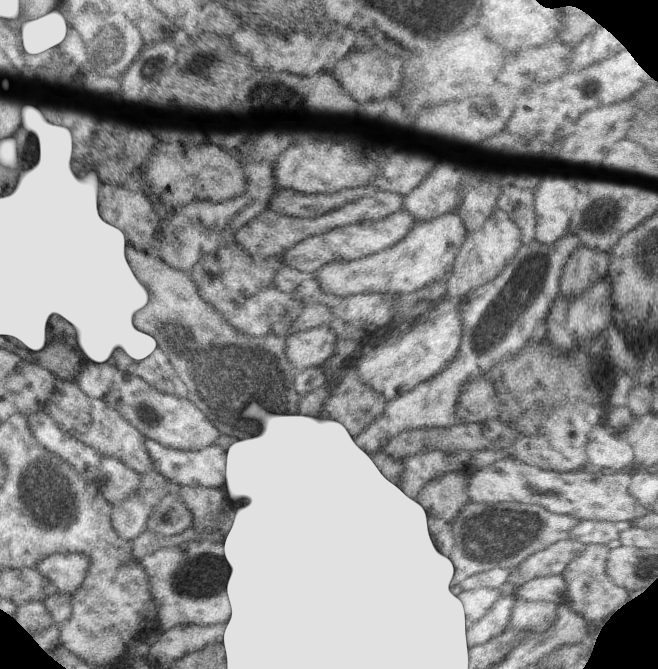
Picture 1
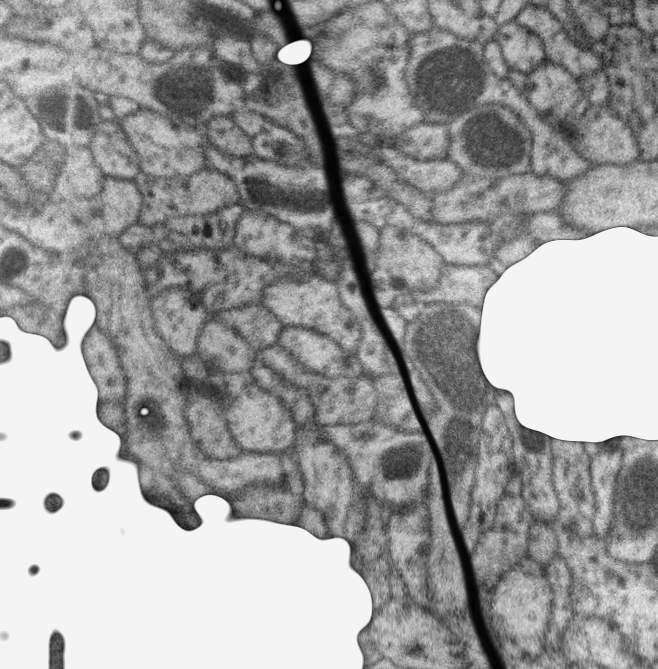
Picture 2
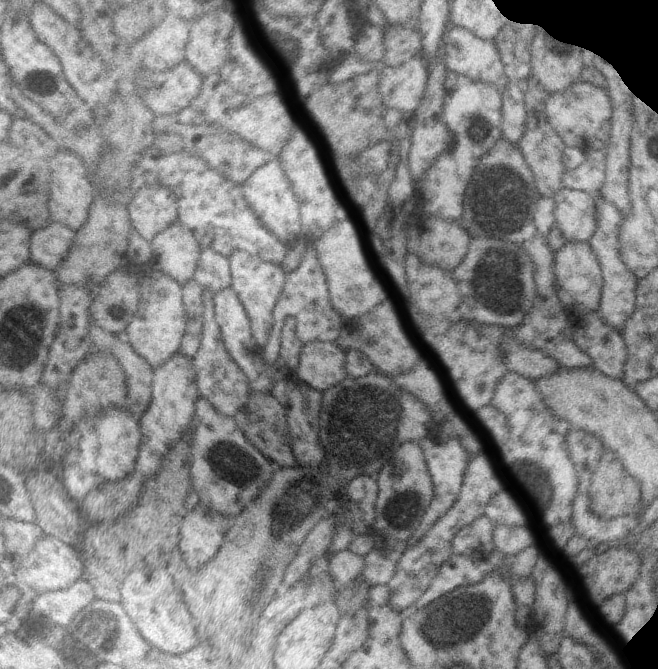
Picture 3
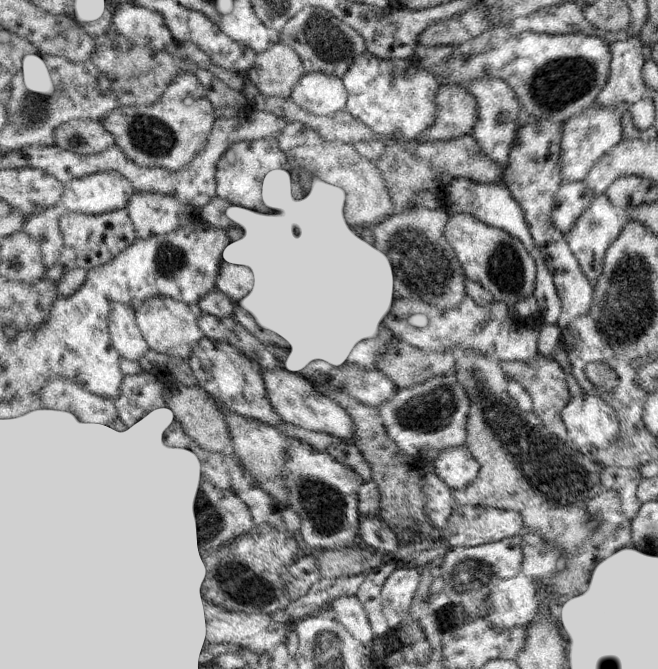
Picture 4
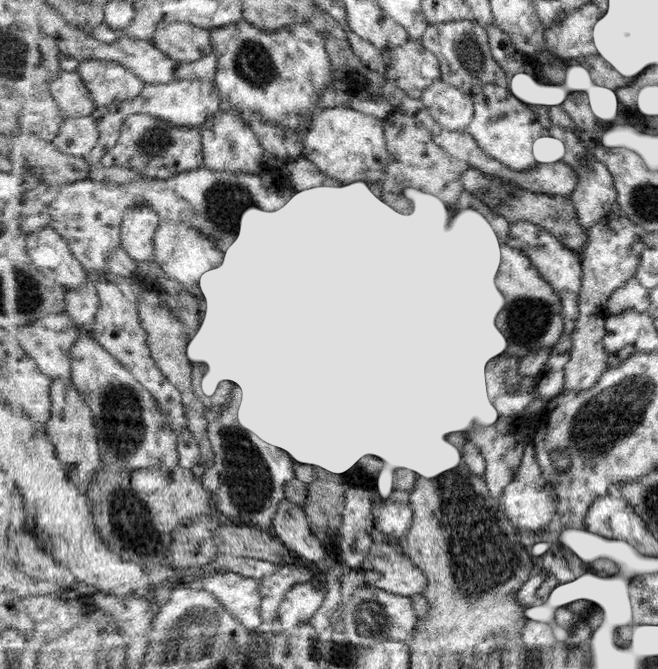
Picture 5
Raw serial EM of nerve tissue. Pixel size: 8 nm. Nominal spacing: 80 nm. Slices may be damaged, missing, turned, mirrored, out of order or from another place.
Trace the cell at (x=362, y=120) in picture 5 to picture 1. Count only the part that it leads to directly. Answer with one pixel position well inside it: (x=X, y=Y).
(x=409, y=354)

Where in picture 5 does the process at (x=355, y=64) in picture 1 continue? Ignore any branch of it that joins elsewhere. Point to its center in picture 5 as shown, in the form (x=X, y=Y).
(x=49, y=342)

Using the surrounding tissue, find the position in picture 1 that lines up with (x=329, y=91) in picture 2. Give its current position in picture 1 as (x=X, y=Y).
(x=557, y=467)

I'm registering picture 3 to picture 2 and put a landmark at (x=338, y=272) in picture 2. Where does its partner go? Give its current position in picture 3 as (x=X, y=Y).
(x=294, y=273)

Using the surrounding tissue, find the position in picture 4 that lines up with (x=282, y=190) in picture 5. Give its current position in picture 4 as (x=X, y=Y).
(x=208, y=227)

